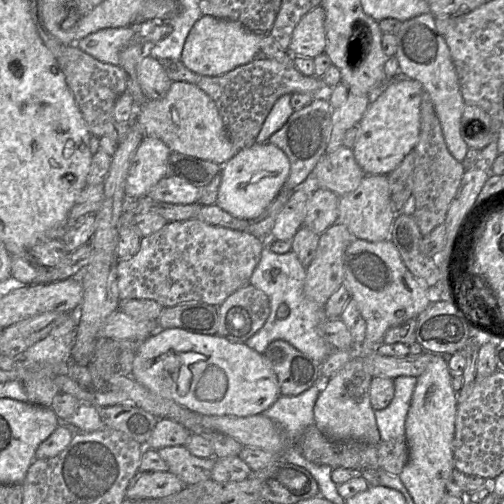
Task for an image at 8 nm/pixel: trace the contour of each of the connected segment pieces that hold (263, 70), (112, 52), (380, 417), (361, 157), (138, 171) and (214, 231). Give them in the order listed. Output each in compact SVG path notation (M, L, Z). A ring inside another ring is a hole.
M253 59L219 76L200 75L189 70L180 60L159 60L173 81L196 85L215 102L231 143L244 149L256 143L262 125L274 103L284 94L308 93L314 97L325 95L328 87L321 78L306 76L294 65L285 65L274 59Z
M133 26L105 28L73 45L101 62L119 65L121 50L136 39L137 29Z
M399 376L393 379L394 397L382 410L374 410L381 441L406 439L405 421L410 408L417 378Z
M397 77L375 95L358 124L353 147L356 162L366 175L388 175L413 151L420 135L420 105L424 90L420 82Z
M145 136L138 146L125 182L128 199L146 196L148 192L167 176L171 150L160 139Z
M196 218L167 222L160 230L141 238L139 250L135 255L118 260L119 302L150 299L162 307L172 307L188 301L197 301L218 307L232 293L249 284L264 245L261 239L247 232L213 226Z

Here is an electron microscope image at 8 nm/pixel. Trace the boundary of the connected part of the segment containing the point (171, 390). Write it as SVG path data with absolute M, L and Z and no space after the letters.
M159 328L145 338L135 354L130 376L150 391L200 415L247 417L262 414L281 396L277 377L263 354L245 343L230 342L218 335L195 334L181 328Z

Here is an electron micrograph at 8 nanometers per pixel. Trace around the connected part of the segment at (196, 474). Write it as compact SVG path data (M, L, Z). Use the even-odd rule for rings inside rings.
M185 446L163 447L157 450L167 463L168 471L186 485L211 479L216 458L199 458L192 455Z

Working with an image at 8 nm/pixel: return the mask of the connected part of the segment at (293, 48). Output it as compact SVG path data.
M318 6L306 13L293 30L289 52L314 59L326 46L325 11Z

